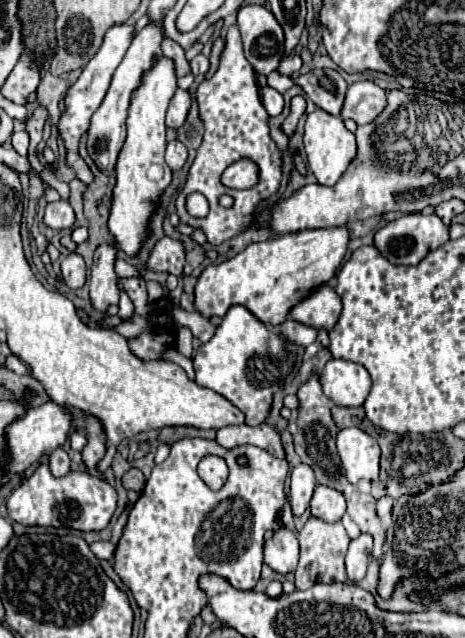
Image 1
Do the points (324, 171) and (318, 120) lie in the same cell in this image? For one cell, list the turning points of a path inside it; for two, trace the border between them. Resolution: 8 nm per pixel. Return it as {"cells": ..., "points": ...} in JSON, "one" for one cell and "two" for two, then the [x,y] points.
{"cells":"one","points":[[325,171],[333,153],[321,142]]}

